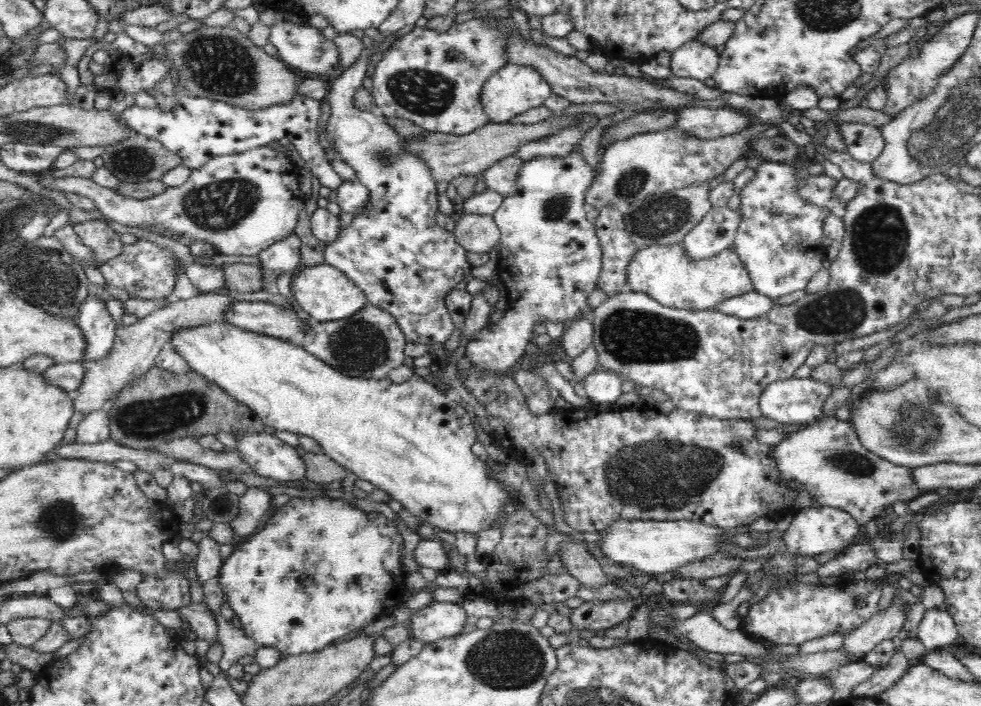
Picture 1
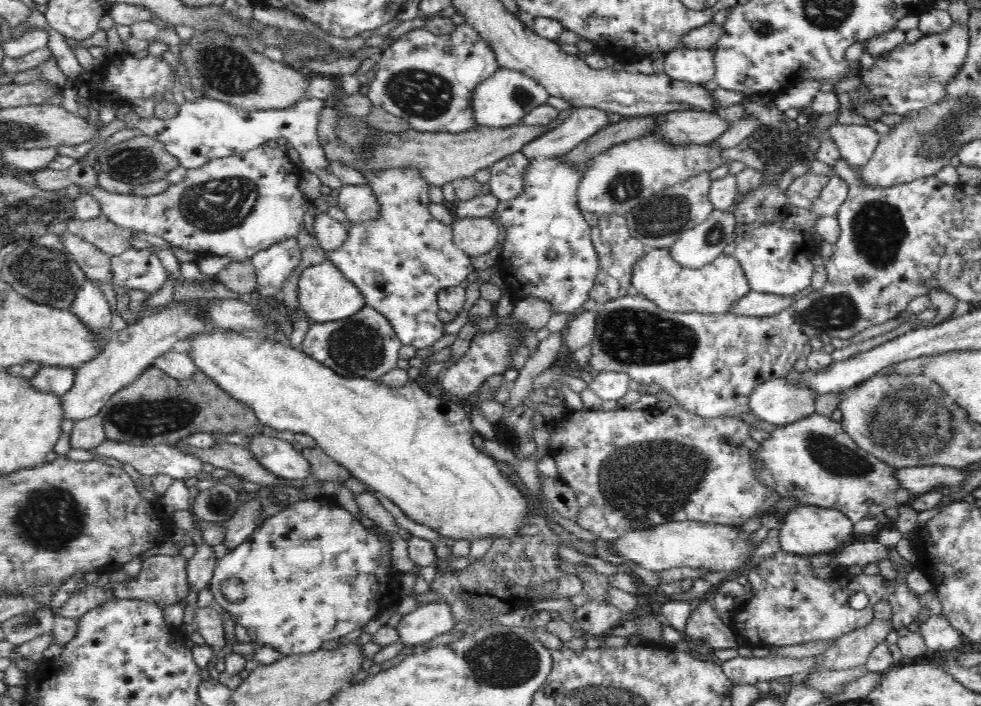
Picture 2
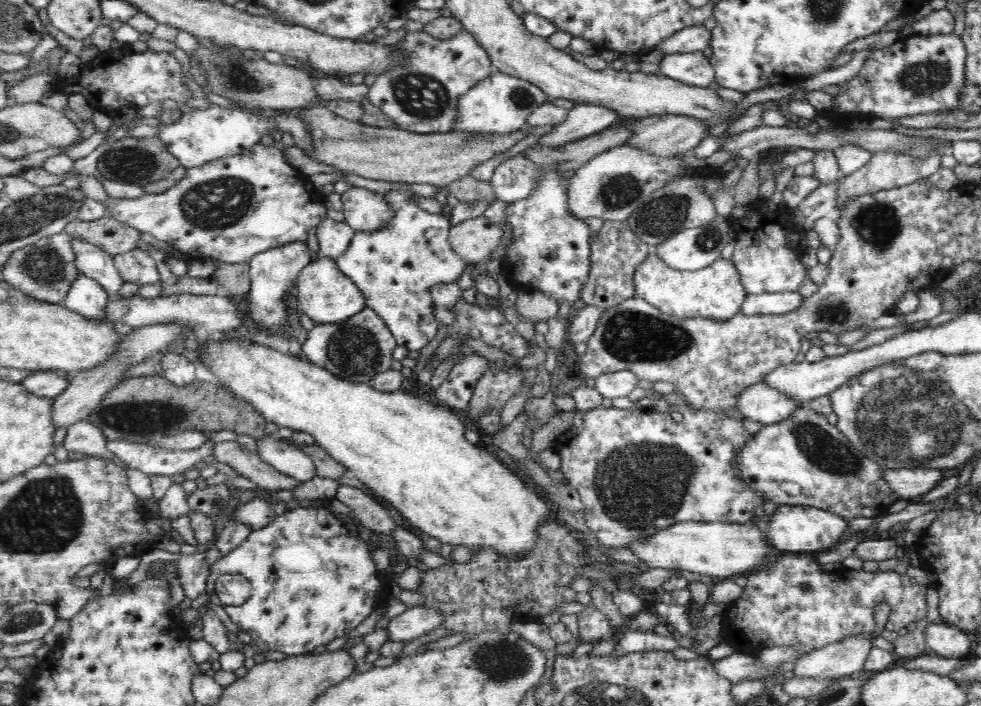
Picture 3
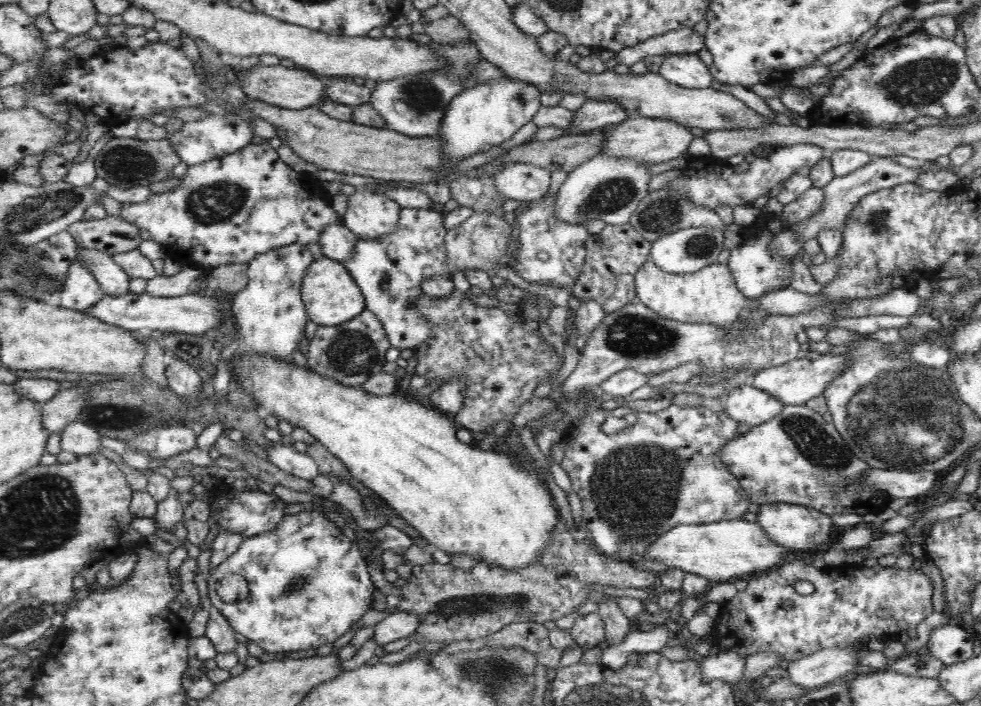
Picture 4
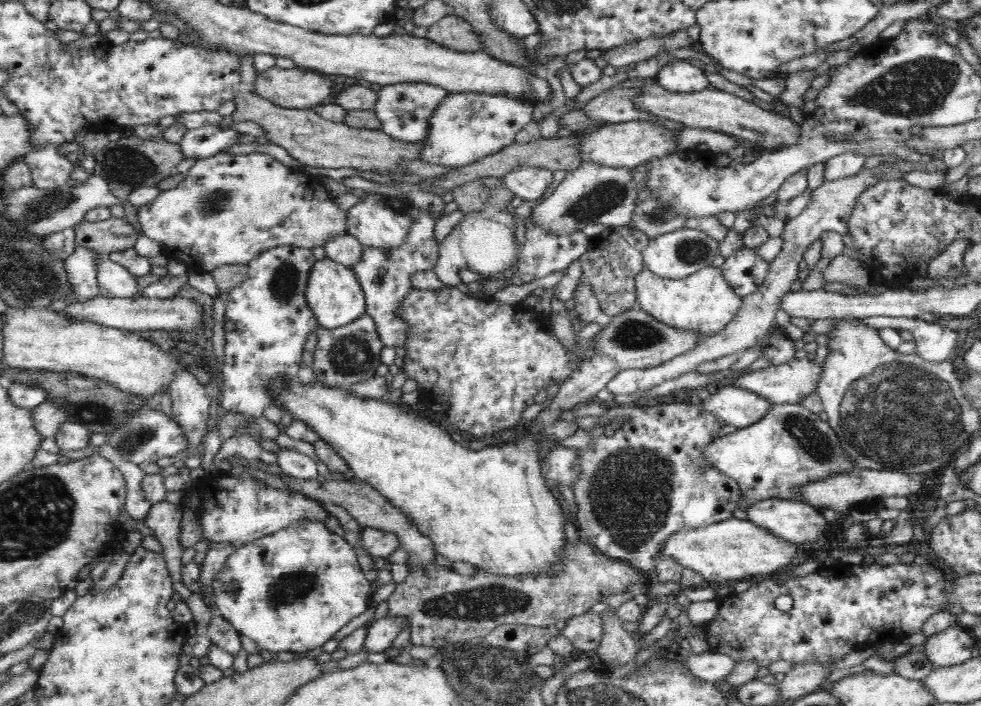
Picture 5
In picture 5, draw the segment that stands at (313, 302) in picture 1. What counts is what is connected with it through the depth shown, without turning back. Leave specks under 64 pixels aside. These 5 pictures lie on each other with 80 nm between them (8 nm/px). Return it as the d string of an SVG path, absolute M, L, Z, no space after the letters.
M327 257L318 260L312 266L308 284L306 284L305 297L319 326L328 330L346 326L367 314L366 297L356 273L351 268Z

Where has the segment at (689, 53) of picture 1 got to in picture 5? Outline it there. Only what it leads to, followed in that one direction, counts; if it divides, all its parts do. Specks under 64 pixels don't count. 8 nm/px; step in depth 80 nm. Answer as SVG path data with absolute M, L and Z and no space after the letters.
M677 60L664 65L656 79L662 88L670 92L698 92L709 85L704 67L690 60Z

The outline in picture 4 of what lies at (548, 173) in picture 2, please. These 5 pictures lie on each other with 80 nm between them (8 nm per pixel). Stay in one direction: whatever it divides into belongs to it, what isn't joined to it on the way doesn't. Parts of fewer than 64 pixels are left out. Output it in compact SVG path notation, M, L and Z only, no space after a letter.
M557 194L552 197L538 198L538 200L524 201L520 203L520 206L515 210L516 217L519 222L519 249L518 254L513 254L513 258L510 262L510 266L515 270L526 282L538 282L540 280L551 282L551 286L570 286L574 288L575 280L581 273L582 265L584 264L588 244L587 240L591 235L588 229L583 224L576 222L562 222L559 218L556 218L554 212L554 205L556 202Z

